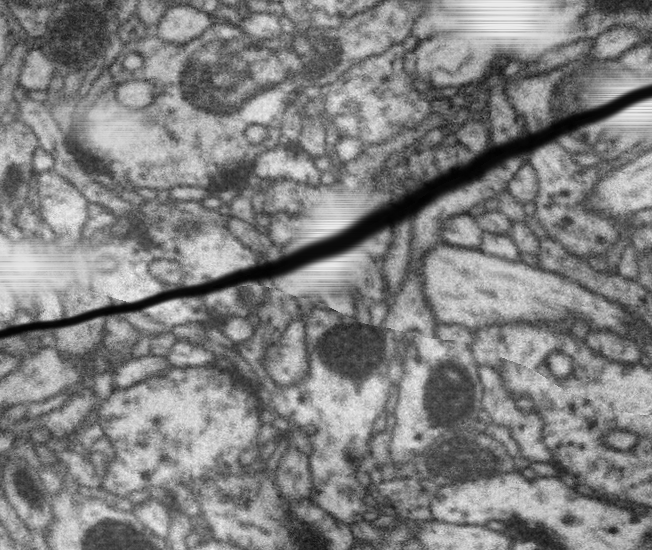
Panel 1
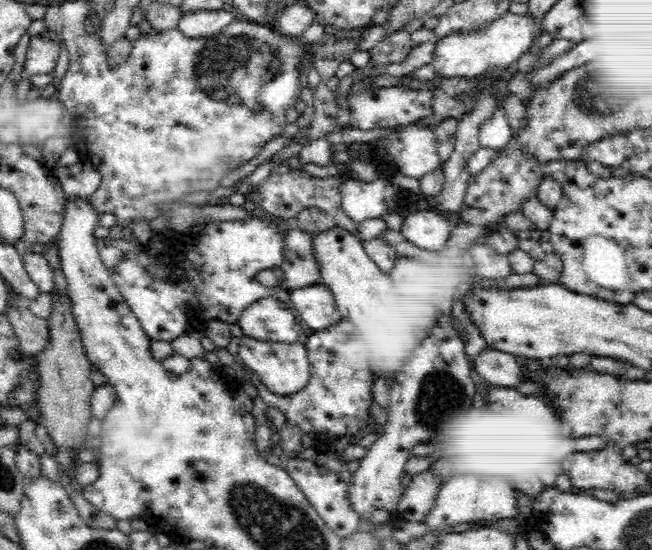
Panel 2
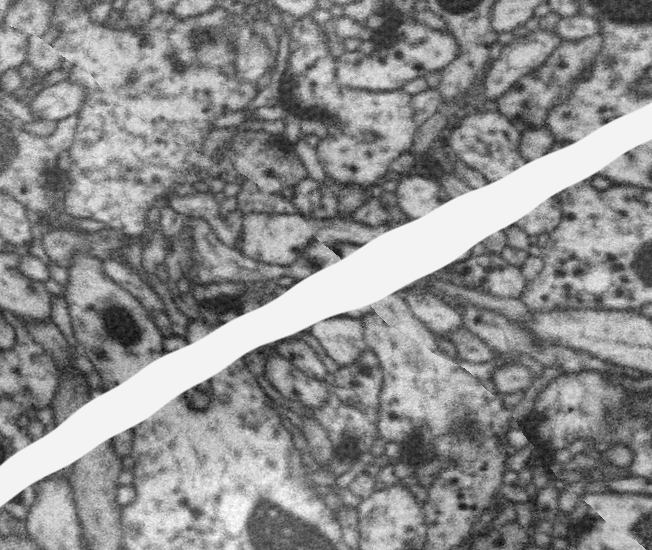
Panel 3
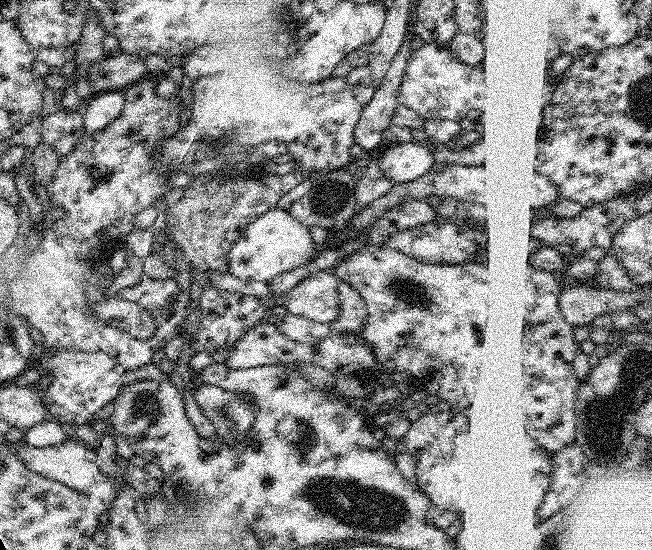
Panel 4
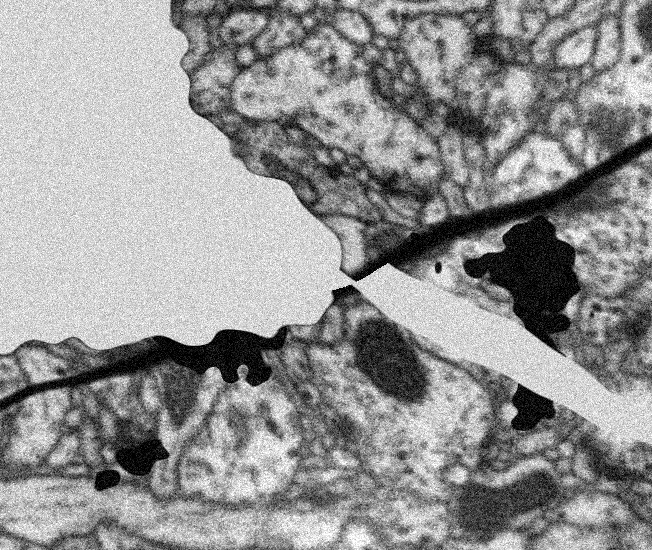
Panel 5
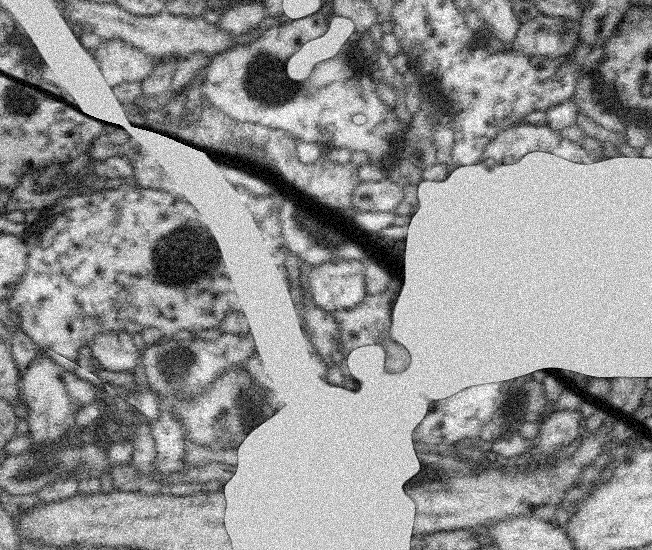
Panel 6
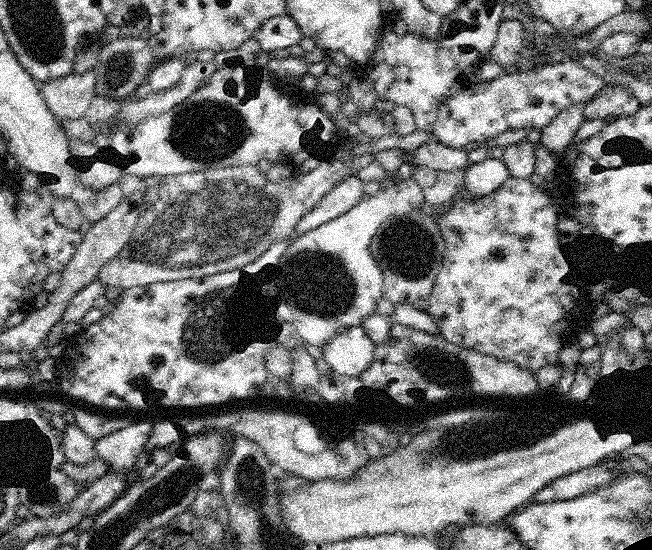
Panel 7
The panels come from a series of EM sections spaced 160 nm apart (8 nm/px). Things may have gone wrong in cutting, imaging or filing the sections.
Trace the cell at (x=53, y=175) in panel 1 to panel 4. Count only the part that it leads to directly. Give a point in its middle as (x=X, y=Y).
(x=305, y=476)

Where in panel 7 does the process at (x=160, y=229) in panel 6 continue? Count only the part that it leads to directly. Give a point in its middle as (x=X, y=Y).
(x=202, y=340)

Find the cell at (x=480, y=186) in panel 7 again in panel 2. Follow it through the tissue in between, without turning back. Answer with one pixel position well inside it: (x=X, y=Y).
(x=429, y=230)

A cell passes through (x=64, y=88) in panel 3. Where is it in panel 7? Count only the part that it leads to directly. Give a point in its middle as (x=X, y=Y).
(x=99, y=169)

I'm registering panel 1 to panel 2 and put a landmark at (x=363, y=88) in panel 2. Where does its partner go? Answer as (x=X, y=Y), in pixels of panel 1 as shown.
(x=353, y=102)

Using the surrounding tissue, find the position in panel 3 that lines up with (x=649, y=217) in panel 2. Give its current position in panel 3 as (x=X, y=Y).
(x=646, y=221)

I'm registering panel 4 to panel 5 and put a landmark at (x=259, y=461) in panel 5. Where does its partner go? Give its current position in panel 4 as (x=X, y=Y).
(x=331, y=451)

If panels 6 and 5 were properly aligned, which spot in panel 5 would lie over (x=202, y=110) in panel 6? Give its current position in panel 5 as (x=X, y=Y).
(x=222, y=107)

